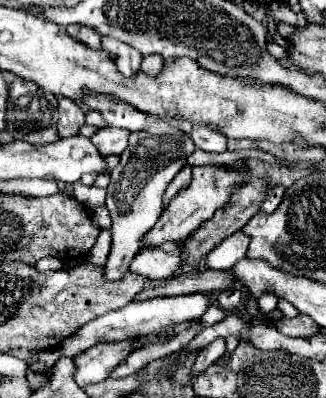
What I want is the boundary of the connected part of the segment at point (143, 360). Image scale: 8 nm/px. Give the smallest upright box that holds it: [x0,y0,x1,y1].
[111,330,199,378]

